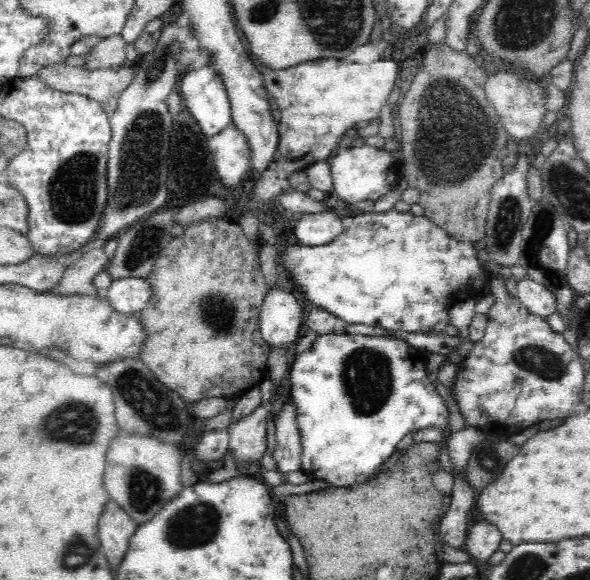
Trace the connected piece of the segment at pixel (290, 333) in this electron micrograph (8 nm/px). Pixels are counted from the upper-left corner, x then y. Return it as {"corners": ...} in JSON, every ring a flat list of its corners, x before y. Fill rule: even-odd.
{"corners":[[273,284,268,286,258,314,258,327,269,347,293,347,301,326,301,305,289,288]]}

